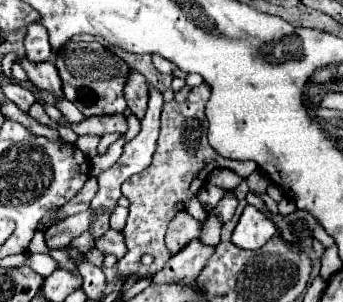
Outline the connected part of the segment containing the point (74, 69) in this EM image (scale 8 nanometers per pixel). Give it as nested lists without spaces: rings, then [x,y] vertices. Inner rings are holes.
[[[70,40],[60,52],[54,54],[54,66],[62,78],[62,92],[64,98],[74,102],[84,116],[102,116],[102,114],[116,114],[124,112],[124,86],[130,74],[130,66],[118,58],[112,50],[102,46],[100,42],[74,42]],[[92,76],[108,76],[106,80],[92,78]]]

